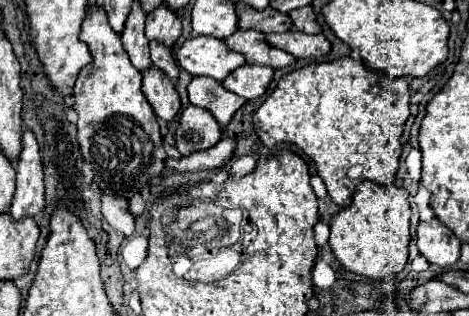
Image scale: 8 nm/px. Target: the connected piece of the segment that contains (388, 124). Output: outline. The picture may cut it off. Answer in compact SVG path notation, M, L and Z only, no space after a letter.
M340 57L304 65L284 75L276 91L252 117L254 129L266 147L294 143L314 159L328 195L340 207L352 201L354 187L368 179L390 185L400 161L400 135L408 119L408 77L390 77L366 67L362 59Z

